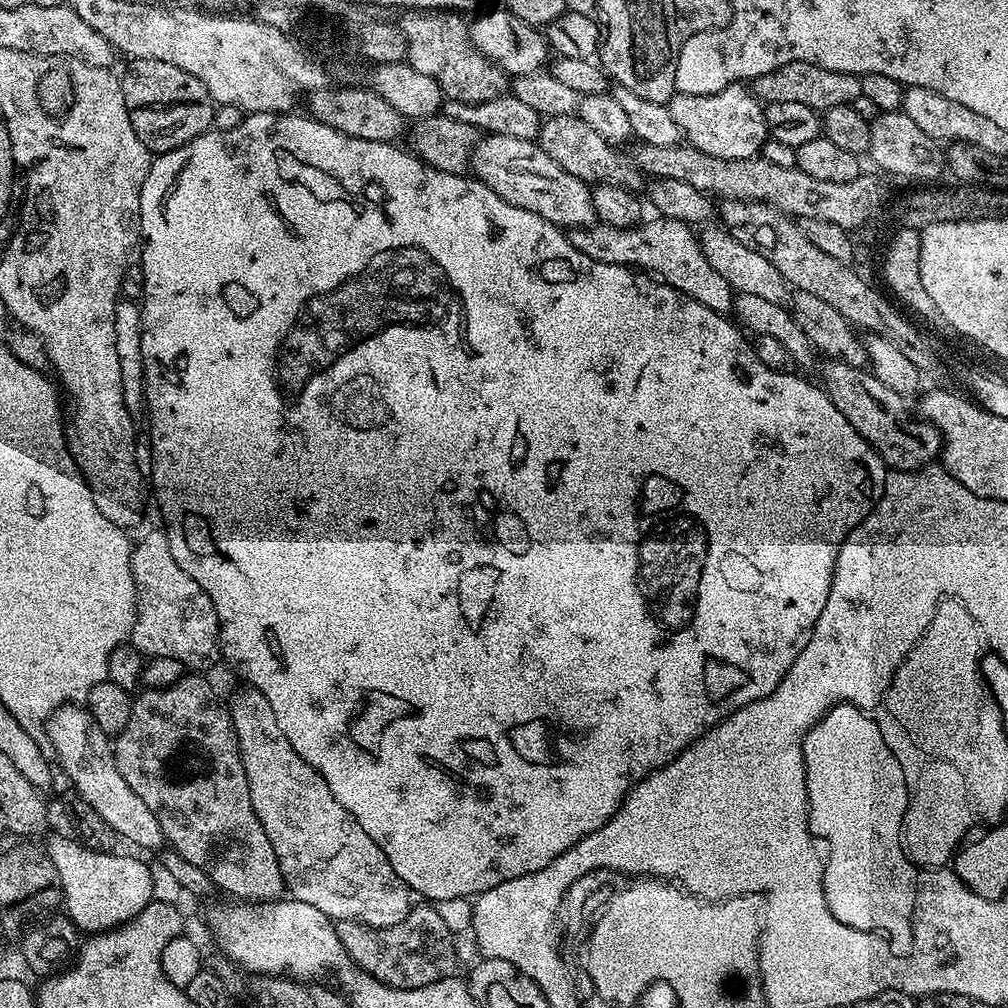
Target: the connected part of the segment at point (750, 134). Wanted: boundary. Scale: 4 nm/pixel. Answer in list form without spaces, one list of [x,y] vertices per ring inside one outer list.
[[[732,84],[726,90],[709,96],[677,92],[667,105],[674,122],[678,122],[683,139],[693,148],[714,154],[714,158],[750,158],[757,155],[763,149],[764,141],[769,139],[765,105],[744,88],[747,87]]]

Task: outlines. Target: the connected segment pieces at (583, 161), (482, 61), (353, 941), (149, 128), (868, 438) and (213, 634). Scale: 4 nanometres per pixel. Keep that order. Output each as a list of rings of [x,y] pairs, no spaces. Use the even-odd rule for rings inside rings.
[[[579,115],[547,117],[541,123],[538,143],[567,173],[573,174],[587,184],[616,184],[636,192],[644,182],[640,170],[633,167],[627,157],[620,159],[615,152],[617,149]]]
[[[405,11],[403,15],[398,20],[398,27],[405,39],[406,62],[421,74],[434,78],[445,97],[477,104],[480,100],[498,98],[509,91],[509,77],[472,45],[468,37],[469,25],[463,24],[455,11]]]
[[[416,902],[411,905],[402,918],[402,922],[394,922],[394,926],[385,928],[371,928],[369,924],[360,924],[356,920],[337,920],[335,921],[336,933],[346,950],[346,954],[356,965],[366,974],[378,978],[391,988],[421,988],[430,986],[439,980],[447,980],[453,975],[456,968],[456,944],[454,934],[446,930],[446,925],[442,923],[435,906],[428,902]]]
[[[158,58],[133,59],[132,64],[120,76],[122,98],[126,98],[126,110],[134,126],[134,134],[147,146],[149,152],[159,154],[182,147],[213,127],[212,95],[186,70],[170,66]]]
[[[825,359],[822,387],[830,402],[838,406],[842,418],[858,430],[858,434],[884,459],[889,469],[897,472],[919,472],[927,469],[932,459],[942,452],[942,437],[938,429],[908,413],[905,397],[894,394],[890,386],[882,386],[867,367],[855,368],[841,360]]]
[[[163,531],[148,532],[140,541],[135,541],[132,549],[132,577],[136,583],[136,621],[132,623],[130,643],[148,658],[178,658],[178,662],[182,662],[188,670],[214,667],[216,659],[219,661],[222,656],[220,619],[214,610],[214,602],[210,602],[206,590],[202,590],[202,586],[198,586],[198,582],[194,582],[194,578],[190,578],[190,574],[186,574],[178,562],[174,562],[174,554],[170,554],[170,542]]]

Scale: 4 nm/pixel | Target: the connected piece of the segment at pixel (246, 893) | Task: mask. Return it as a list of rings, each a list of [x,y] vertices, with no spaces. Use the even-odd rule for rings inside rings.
[[[185,674],[181,680],[174,682],[174,686],[149,688],[141,691],[140,697],[137,695],[133,699],[130,722],[126,722],[126,726],[114,740],[116,765],[118,770],[122,770],[122,778],[126,778],[130,790],[134,790],[134,794],[138,794],[138,798],[142,798],[142,802],[146,802],[146,806],[150,806],[150,810],[156,813],[167,843],[175,852],[182,854],[182,858],[186,858],[186,862],[194,862],[194,866],[198,866],[198,870],[206,873],[217,889],[221,888],[222,891],[229,892],[232,895],[229,897],[237,898],[242,902],[271,902],[281,899],[286,892],[284,875],[278,866],[274,846],[270,846],[270,838],[266,838],[266,834],[262,830],[262,822],[258,822],[258,818],[254,814],[254,806],[250,802],[250,786],[246,782],[246,770],[242,766],[242,758],[238,750],[238,738],[234,734],[234,726],[228,713],[227,703],[222,699],[222,696],[220,700],[219,694],[200,676],[203,675]]]

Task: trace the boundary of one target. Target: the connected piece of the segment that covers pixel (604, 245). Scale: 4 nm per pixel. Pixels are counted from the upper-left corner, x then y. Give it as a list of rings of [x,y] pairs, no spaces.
[[[645,219],[635,228],[619,228],[597,222],[587,228],[569,228],[566,235],[578,251],[598,262],[643,270],[682,294],[702,302],[702,306],[710,310],[721,314],[731,313],[734,291],[726,279],[710,266],[693,225],[684,224],[681,220],[655,219]]]

